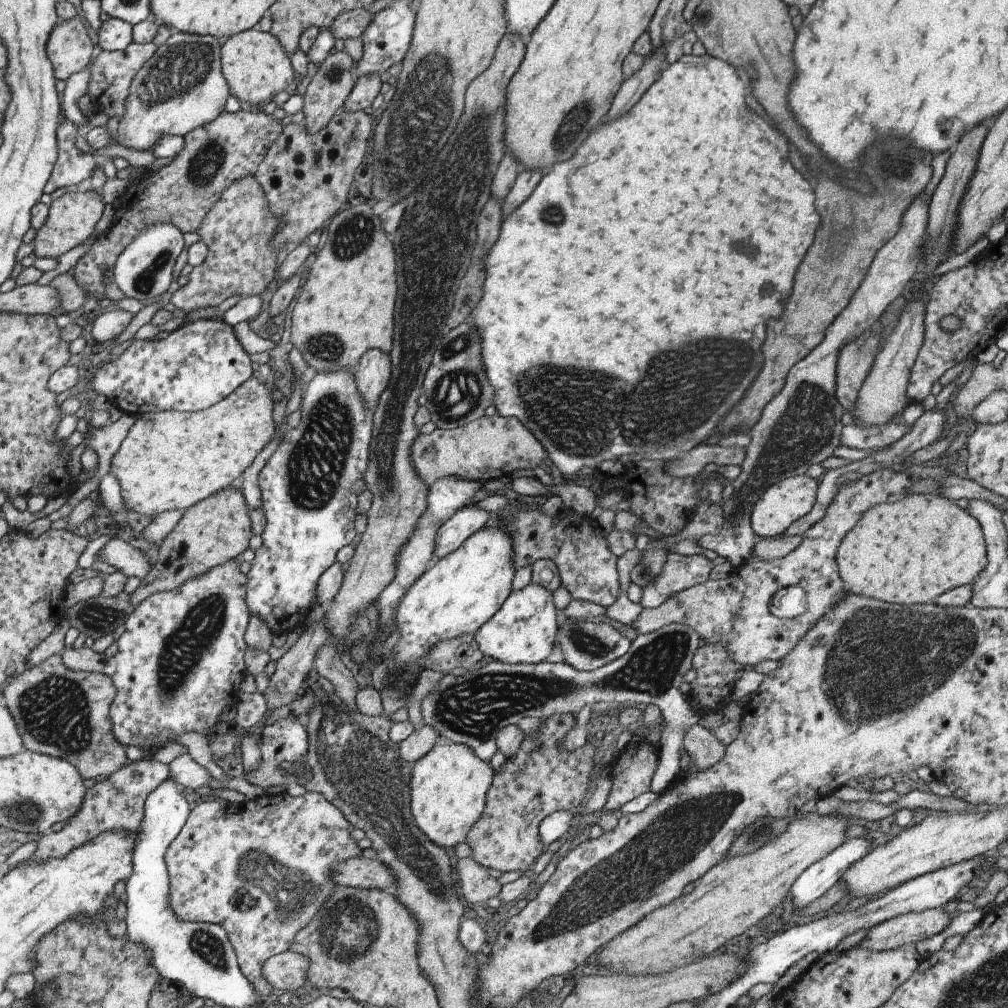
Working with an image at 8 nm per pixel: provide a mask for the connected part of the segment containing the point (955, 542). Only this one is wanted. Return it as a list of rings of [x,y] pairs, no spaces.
[[[913,494],[906,498],[901,498],[896,502],[882,503],[870,507],[861,519],[846,533],[846,536],[839,542],[839,547],[836,555],[836,562],[839,568],[839,575],[842,577],[842,582],[845,590],[848,593],[854,593],[865,597],[872,597],[887,603],[898,603],[901,605],[924,604],[924,602],[935,602],[934,598],[938,598],[942,593],[955,589],[956,587],[967,585],[979,576],[986,568],[988,557],[986,556],[985,538],[983,535],[980,523],[968,514],[966,509],[958,507],[954,501],[945,499],[942,496],[933,494]]]

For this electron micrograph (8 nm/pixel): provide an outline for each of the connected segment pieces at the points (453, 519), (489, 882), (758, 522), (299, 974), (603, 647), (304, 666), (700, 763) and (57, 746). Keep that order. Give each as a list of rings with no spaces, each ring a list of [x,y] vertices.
[[[474,503],[455,512],[440,527],[435,538],[436,560],[456,550],[470,535],[490,523],[496,515],[476,507]]]
[[[471,856],[456,860],[461,893],[469,904],[482,905],[490,898],[496,898],[501,885],[488,874],[488,869]]]
[[[794,475],[781,478],[770,485],[755,502],[751,512],[751,527],[762,538],[782,537],[783,532],[799,518],[810,512],[818,494],[818,482],[807,475]]]
[[[288,950],[270,957],[264,963],[263,973],[277,993],[305,992],[310,963],[307,956]]]
[[[560,619],[557,642],[558,650],[566,663],[579,671],[593,671],[620,658],[630,650],[631,640],[610,624],[583,622],[580,619]]]
[[[324,617],[319,623],[308,625],[301,630],[296,643],[277,661],[276,670],[262,693],[267,700],[268,709],[284,706],[295,698],[302,681],[305,680],[304,676],[313,668],[317,648],[330,638],[331,630]]]
[[[700,725],[693,726],[686,733],[683,740],[683,748],[690,754],[694,764],[702,770],[714,766],[725,753],[725,746],[716,738],[715,733],[702,728]]]
[[[60,654],[52,655],[37,666],[26,666],[1,692],[21,734],[24,748],[67,760],[78,769],[83,779],[107,777],[128,762],[126,746],[118,742],[113,733],[109,712],[117,690],[106,673],[73,671],[63,663]]]

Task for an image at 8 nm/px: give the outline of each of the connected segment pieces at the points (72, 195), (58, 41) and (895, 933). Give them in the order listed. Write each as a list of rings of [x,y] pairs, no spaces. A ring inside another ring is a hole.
[[[93,190],[86,192],[69,191],[52,201],[44,224],[36,231],[32,241],[34,257],[56,258],[82,244],[92,236],[96,224],[104,212],[103,196]]]
[[[79,16],[69,21],[60,20],[47,42],[47,55],[58,80],[67,81],[74,73],[86,69],[92,52],[92,38]]]
[[[940,907],[906,913],[874,925],[858,946],[871,951],[891,951],[938,934],[951,921]]]

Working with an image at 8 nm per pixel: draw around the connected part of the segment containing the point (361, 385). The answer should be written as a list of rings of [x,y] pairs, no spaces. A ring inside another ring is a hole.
[[[379,348],[367,350],[357,362],[355,379],[367,409],[375,410],[378,397],[390,382],[392,361],[389,352]]]

